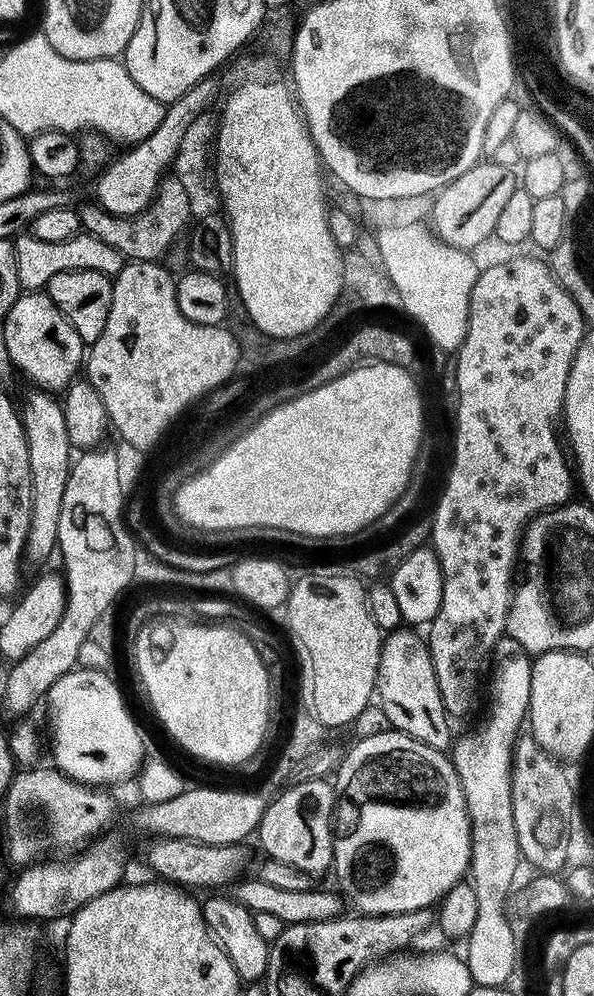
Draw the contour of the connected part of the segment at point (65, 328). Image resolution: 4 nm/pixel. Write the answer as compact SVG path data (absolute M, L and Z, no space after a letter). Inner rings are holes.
M47 291L24 292L2 318L6 330L6 350L10 350L12 367L25 372L31 383L46 392L60 394L77 379L86 360L86 345L78 338L78 330L66 322L62 310L54 306Z

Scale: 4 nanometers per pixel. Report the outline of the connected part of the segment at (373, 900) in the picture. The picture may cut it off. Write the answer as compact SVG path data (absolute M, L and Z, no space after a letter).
M387 730L376 732L373 736L364 736L352 749L343 753L334 773L334 791L337 795L334 813L334 836L332 845L332 868L336 872L336 884L339 895L346 901L349 909L361 916L397 916L403 912L417 912L423 908L439 905L454 885L461 883L469 871L471 862L471 822L467 814L466 798L463 796L462 782L456 773L451 759L441 749L431 748L404 732Z

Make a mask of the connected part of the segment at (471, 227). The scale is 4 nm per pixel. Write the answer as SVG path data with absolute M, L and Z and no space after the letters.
M477 162L473 168L466 170L454 182L441 188L436 193L433 214L430 217L430 228L444 243L452 248L473 250L490 236L489 230L498 226L498 213L506 206L510 194L518 186L517 177L507 168L494 162Z

